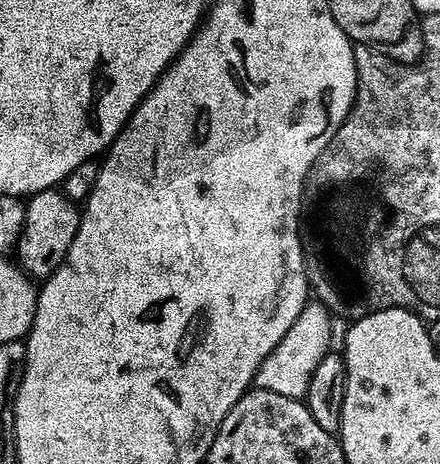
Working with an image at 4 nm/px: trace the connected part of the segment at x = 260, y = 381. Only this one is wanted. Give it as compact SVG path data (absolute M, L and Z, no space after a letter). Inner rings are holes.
M306 306L299 314L298 320L290 326L289 332L279 341L274 352L259 366L255 374L253 387L258 390L276 392L278 395L303 399L306 390L311 387L311 379L320 363L329 353L331 319L321 310Z

